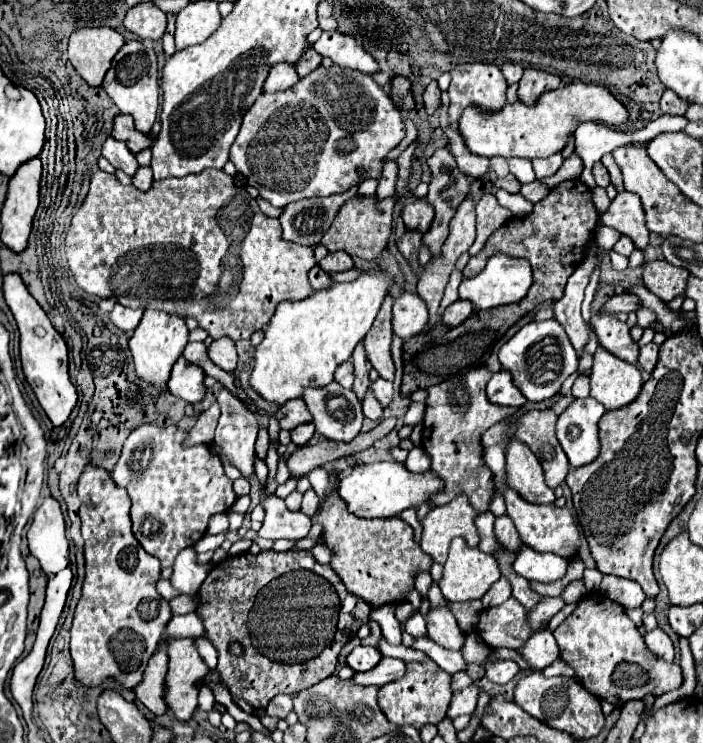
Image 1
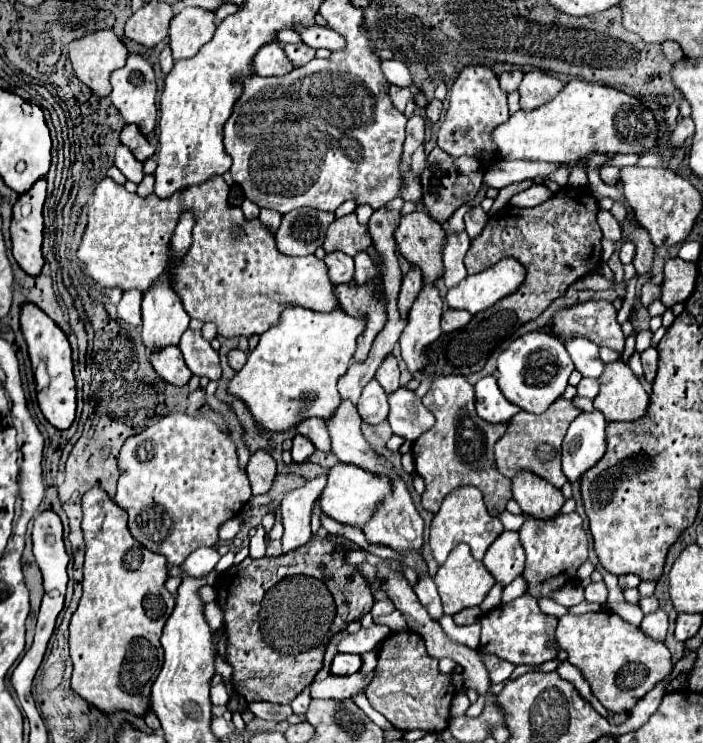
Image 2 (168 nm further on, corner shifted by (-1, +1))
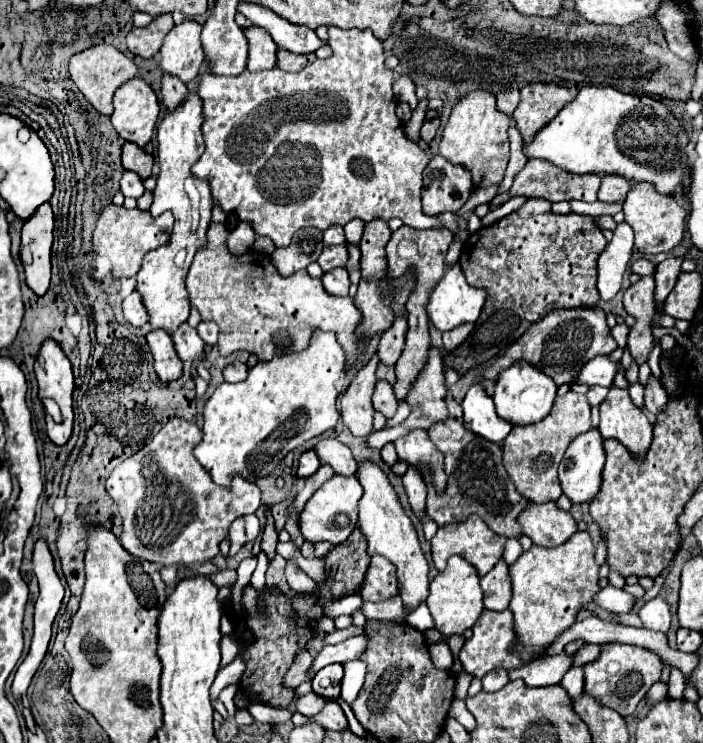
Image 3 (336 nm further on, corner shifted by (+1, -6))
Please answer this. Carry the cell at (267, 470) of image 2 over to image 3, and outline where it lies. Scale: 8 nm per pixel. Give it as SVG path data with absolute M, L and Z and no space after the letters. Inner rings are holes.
M267 509L265 511L267 515L267 525L265 525L265 531L263 531L263 539L261 539L261 551L269 557L269 563L273 561L275 557L275 545L277 545L277 531L273 527L273 517L271 517L271 511Z

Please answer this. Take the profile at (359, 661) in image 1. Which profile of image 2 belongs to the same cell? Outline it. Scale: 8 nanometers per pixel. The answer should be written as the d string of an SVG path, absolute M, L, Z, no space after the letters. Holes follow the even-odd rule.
M337 654L333 658L333 666L331 666L331 674L339 674L339 676L347 676L353 672L359 672L361 668L361 656L359 654Z

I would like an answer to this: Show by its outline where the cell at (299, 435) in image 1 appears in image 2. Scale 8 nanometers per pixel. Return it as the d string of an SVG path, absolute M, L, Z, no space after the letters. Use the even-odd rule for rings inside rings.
M295 434L293 448L291 448L291 454L293 454L295 462L305 462L313 454L313 450L315 450L315 446L313 446L313 442L309 438L305 438L301 434Z

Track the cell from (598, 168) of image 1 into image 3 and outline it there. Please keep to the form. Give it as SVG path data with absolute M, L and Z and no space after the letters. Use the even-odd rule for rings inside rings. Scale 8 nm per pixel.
M603 177L601 189L599 189L599 201L603 203L625 201L629 189L631 189L631 183L623 181L623 177Z

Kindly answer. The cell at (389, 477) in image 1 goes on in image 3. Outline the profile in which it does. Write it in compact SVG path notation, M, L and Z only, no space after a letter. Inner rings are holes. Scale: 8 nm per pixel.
M335 475L331 481L325 481L299 513L299 531L303 539L309 543L319 543L319 541L327 541L331 545L343 543L357 525L357 503L361 495L363 489L355 475L351 477Z

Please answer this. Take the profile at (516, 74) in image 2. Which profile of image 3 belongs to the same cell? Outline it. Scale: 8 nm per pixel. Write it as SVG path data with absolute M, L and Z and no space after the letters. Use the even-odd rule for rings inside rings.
M511 89L511 91L503 91L497 95L497 109L505 115L511 115L515 111L519 103L519 91L517 89Z

